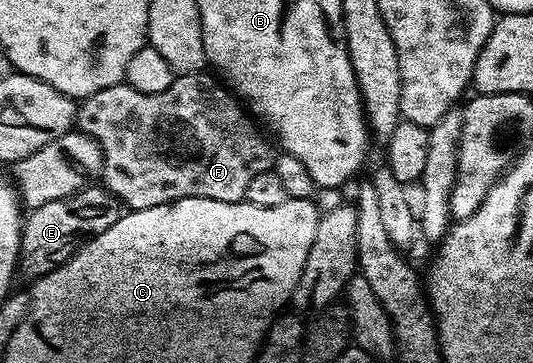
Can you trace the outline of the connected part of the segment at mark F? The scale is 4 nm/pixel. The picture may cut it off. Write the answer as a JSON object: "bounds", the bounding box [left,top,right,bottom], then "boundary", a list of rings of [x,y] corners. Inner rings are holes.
{"bounds":[78,72,277,211],"boundary":[[[207,72],[180,74],[176,77],[173,84],[169,84],[169,88],[165,88],[165,92],[142,94],[134,90],[132,86],[120,84],[118,86],[110,86],[109,88],[101,88],[101,92],[91,94],[88,98],[84,98],[78,103],[78,129],[82,133],[88,134],[99,145],[103,153],[102,185],[106,186],[109,193],[114,194],[123,203],[124,207],[130,208],[132,211],[144,210],[145,208],[160,206],[166,202],[176,202],[182,198],[204,198],[205,200],[221,200],[222,202],[241,202],[247,197],[247,189],[251,181],[257,176],[261,176],[261,172],[272,169],[277,157],[276,151],[271,151],[272,143],[270,141],[267,143],[263,139],[264,131],[262,129],[259,131],[254,126],[256,123],[253,121],[252,115],[244,109],[240,99],[226,85],[220,84],[218,81],[216,82],[207,75]]]}

